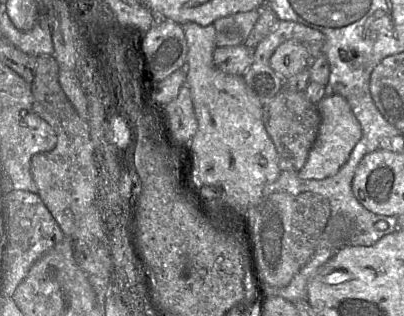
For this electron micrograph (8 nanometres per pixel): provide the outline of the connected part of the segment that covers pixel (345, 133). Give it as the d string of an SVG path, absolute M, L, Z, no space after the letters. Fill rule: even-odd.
M325 96L316 105L321 116L321 124L308 159L297 173L301 179L322 180L337 174L362 137L361 125L353 114L350 104L343 96Z

